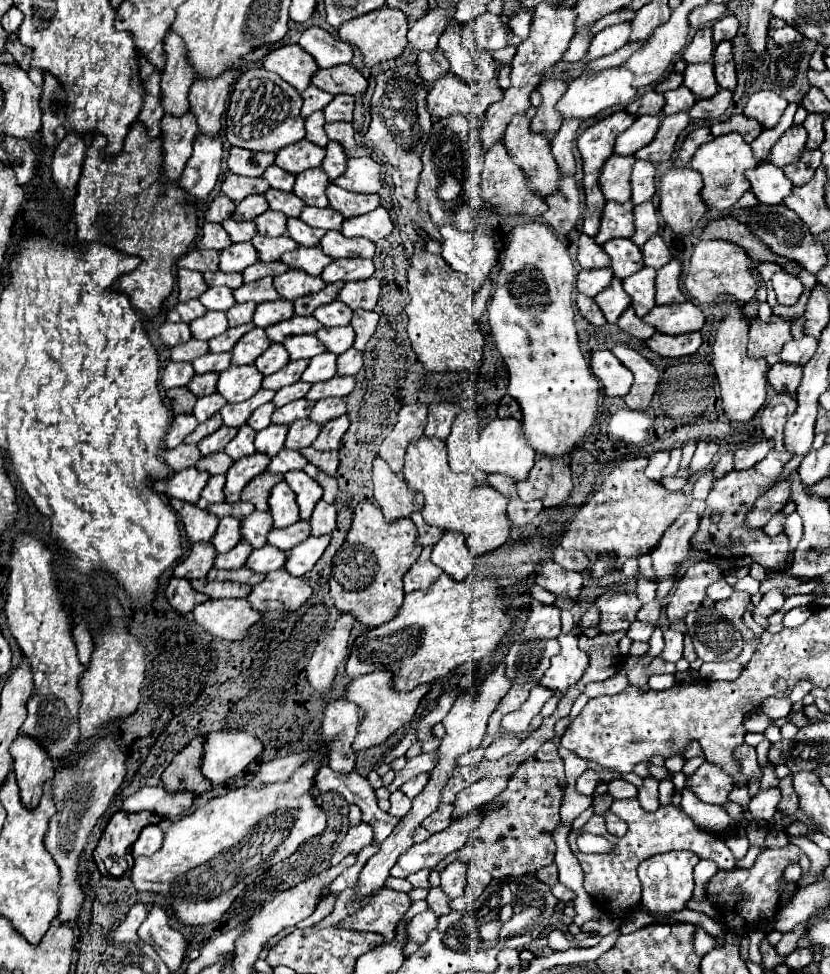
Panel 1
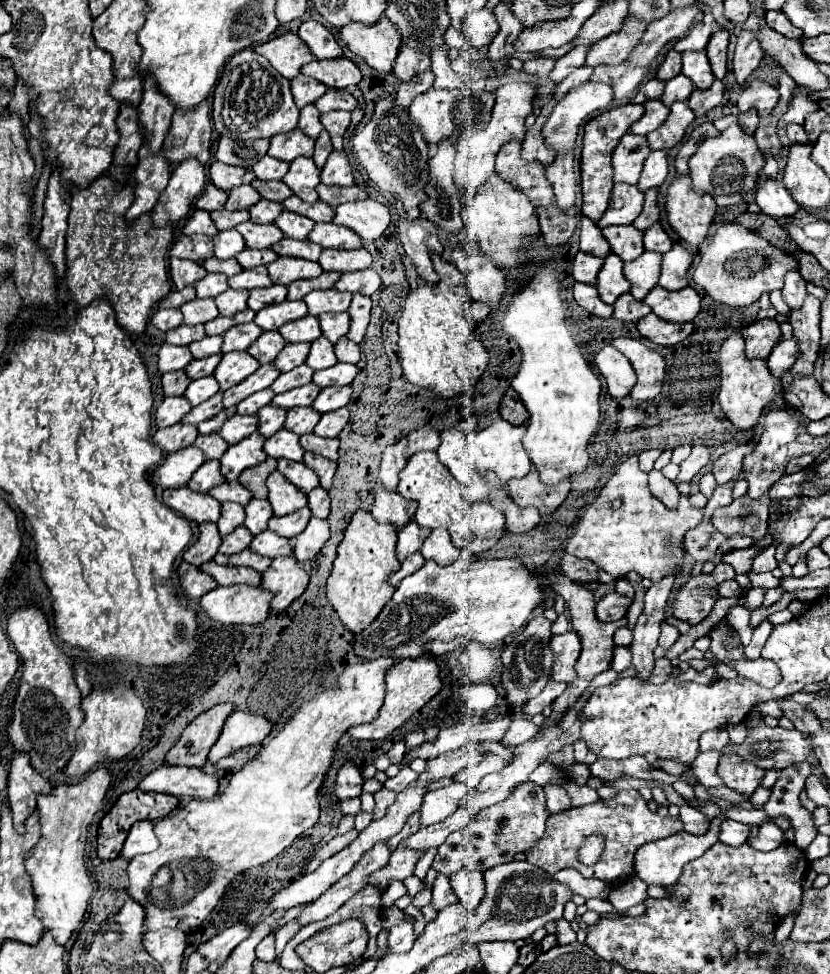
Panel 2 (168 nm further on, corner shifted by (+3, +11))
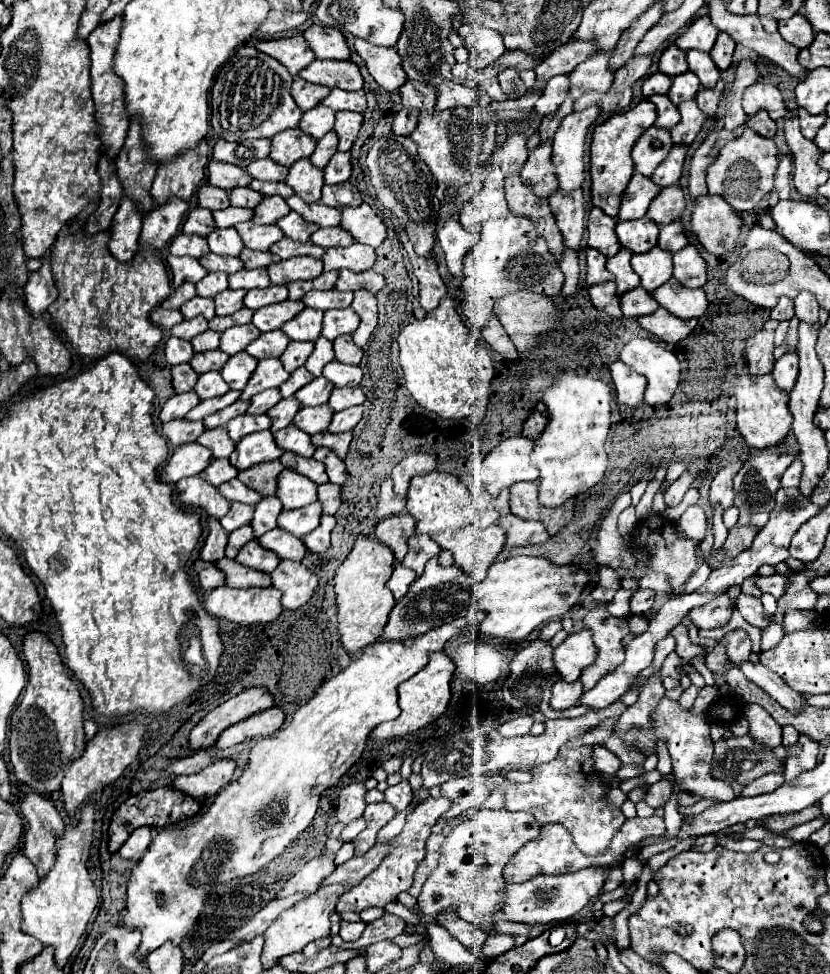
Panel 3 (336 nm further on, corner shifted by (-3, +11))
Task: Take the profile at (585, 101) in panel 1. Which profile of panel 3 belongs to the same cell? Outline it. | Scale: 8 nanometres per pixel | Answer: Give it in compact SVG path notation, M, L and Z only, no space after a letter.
M592 106L582 112L568 114L552 144L552 164L556 170L558 190L562 194L568 194L572 190L580 190L584 184L584 144L586 144L586 132L598 118L600 108Z

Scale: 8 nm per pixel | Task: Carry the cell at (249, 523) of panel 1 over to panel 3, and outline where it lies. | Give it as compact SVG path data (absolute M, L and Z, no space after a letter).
M276 496L270 498L262 498L256 504L256 512L254 512L254 520L252 520L252 528L256 538L260 538L262 534L266 534L268 530L276 528L276 518L282 512L282 502Z

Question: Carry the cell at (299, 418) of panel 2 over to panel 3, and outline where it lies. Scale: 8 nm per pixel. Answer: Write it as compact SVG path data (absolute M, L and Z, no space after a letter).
M320 404L320 406L314 406L314 408L302 408L296 418L294 418L294 424L308 432L308 434L318 434L318 432L324 432L328 426L330 426L330 420L332 420L332 410L328 404Z

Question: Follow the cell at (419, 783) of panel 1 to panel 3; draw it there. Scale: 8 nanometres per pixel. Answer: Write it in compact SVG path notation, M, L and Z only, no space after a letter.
M402 780L400 784L390 786L390 788L384 792L384 796L386 796L386 802L392 804L392 806L396 808L396 812L406 810L406 806L408 806L410 800L412 800L412 788L410 788L410 782L408 782L408 780Z

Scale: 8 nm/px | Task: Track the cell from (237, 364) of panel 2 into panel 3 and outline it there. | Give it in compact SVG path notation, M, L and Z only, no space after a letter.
M238 352L238 354L230 356L226 366L222 368L222 378L226 380L226 384L232 390L244 390L244 386L250 380L256 364L258 364L256 358L248 356L246 352Z

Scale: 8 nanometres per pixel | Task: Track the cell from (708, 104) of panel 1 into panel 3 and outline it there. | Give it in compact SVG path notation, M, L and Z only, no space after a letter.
M720 80L714 88L700 88L698 94L696 94L696 102L700 106L700 110L708 116L714 116L716 114L716 108L718 108L718 102L720 102L720 96L722 96L722 90L724 90L724 82Z

